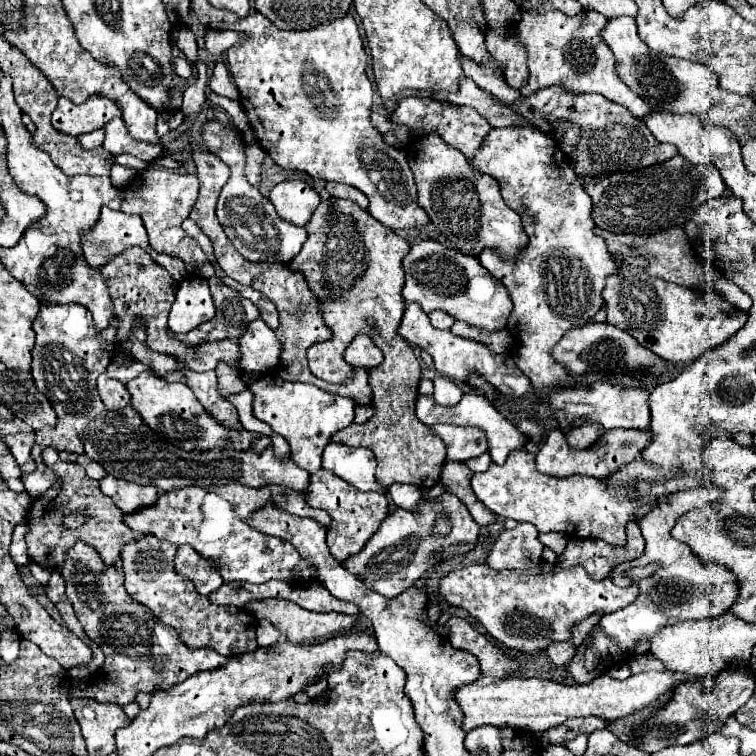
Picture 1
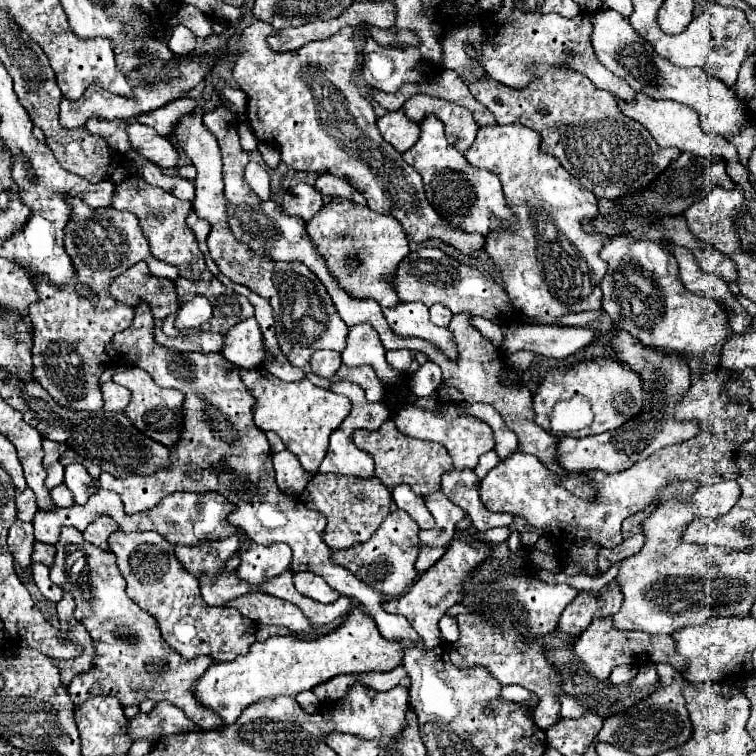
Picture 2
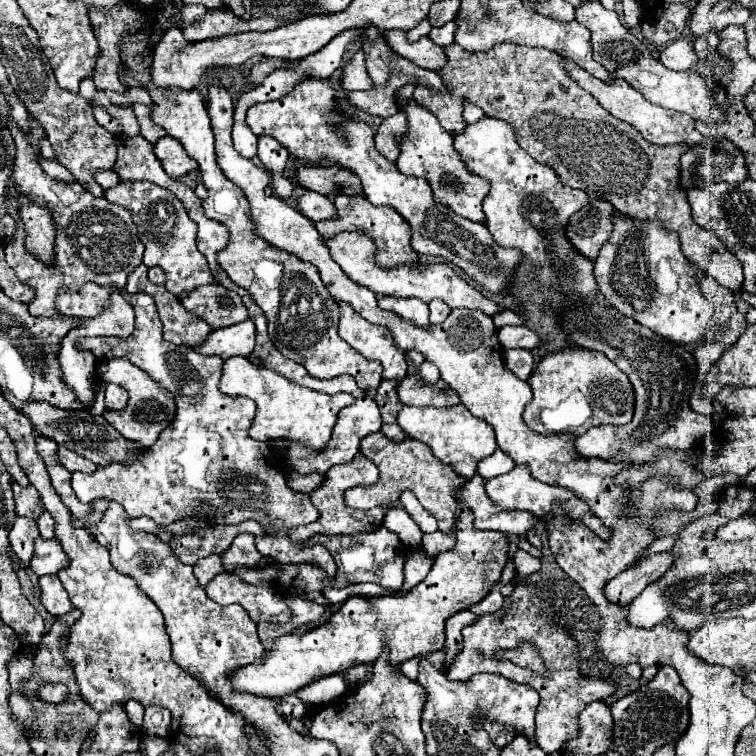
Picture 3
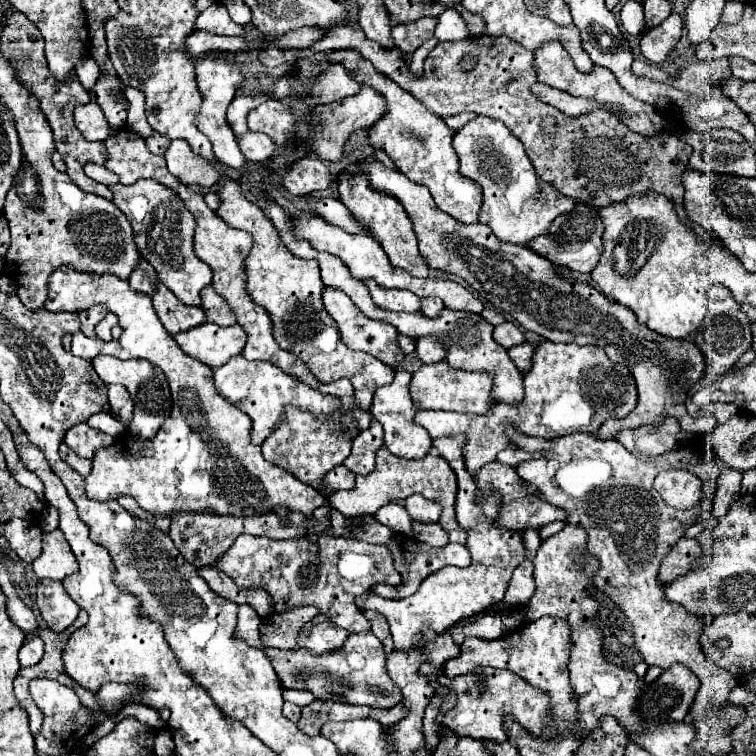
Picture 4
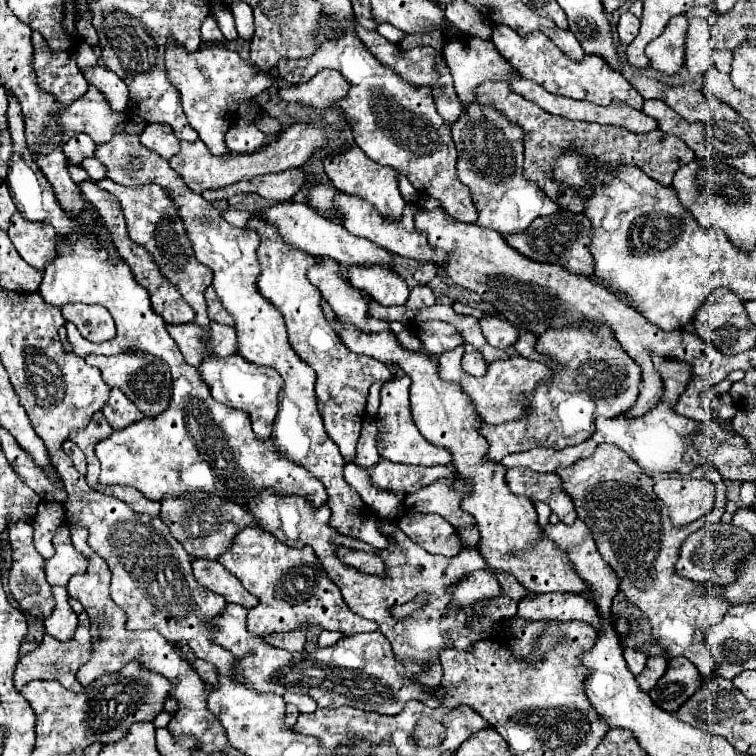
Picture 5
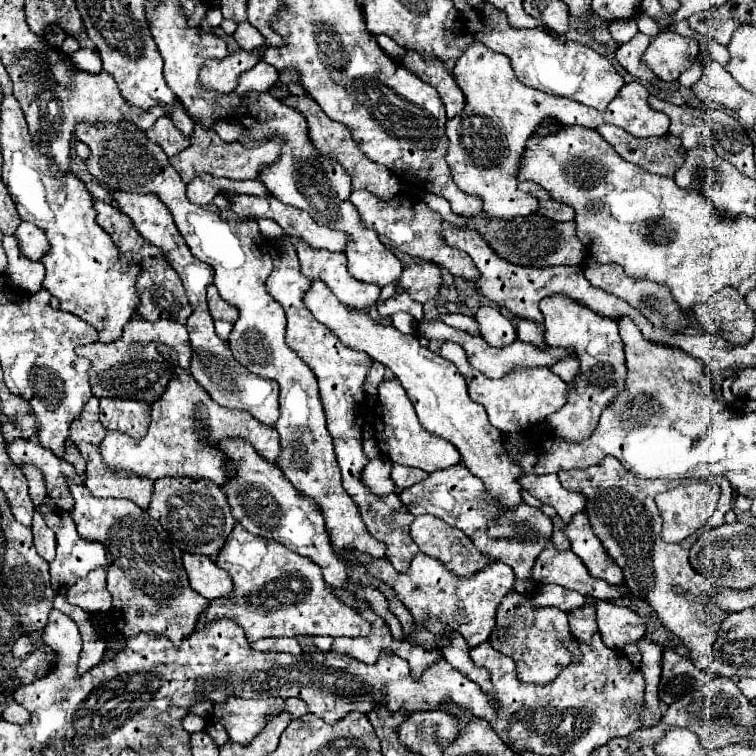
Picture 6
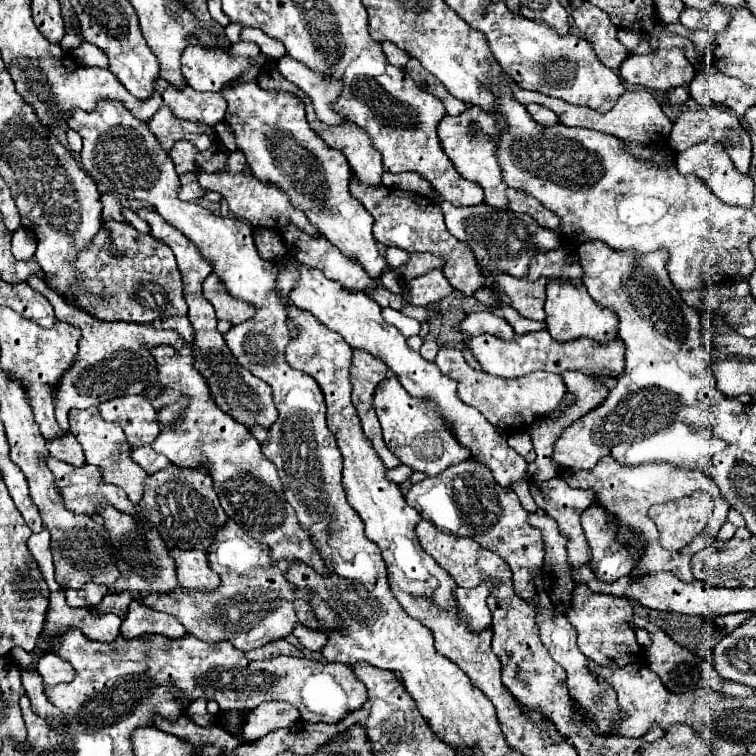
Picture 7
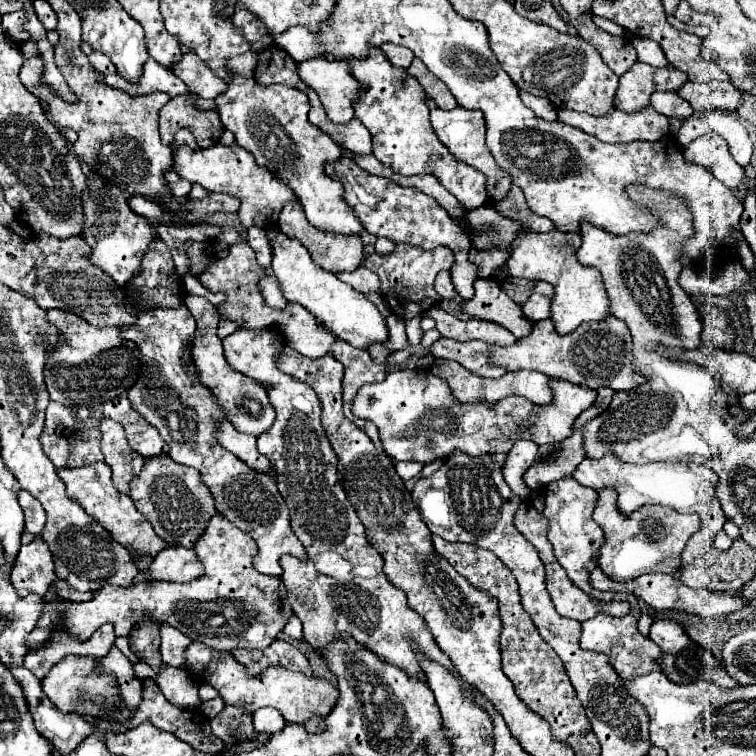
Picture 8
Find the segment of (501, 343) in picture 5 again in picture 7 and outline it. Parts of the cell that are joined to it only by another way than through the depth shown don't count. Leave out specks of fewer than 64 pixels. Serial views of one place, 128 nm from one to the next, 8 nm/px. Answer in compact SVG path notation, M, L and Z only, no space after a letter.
M480 310L472 312L460 322L460 330L466 336L478 336L478 334L492 334L502 340L512 340L514 338L514 328L498 314L490 310Z

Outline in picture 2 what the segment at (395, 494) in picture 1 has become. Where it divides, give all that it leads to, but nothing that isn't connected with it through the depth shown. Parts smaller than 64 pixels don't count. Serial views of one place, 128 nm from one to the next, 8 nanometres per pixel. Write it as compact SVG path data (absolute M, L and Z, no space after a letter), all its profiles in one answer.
M402 484L396 490L392 490L392 494L396 494L396 506L400 510L406 510L418 522L420 528L434 528L432 514L426 510L424 500L410 486Z

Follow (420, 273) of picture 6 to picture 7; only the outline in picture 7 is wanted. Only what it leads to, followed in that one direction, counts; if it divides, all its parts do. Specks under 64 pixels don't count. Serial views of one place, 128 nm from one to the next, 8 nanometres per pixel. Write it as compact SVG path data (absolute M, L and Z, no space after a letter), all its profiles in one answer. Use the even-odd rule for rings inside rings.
M388 248L384 256L386 256L388 266L390 266L392 270L400 270L400 268L406 266L408 260L410 260L410 254L404 252L404 250L398 250L398 248ZM434 268L422 276L416 276L414 280L406 280L402 296L408 304L414 306L426 306L430 302L438 302L446 298L452 292L452 286L448 284L446 276L440 268Z

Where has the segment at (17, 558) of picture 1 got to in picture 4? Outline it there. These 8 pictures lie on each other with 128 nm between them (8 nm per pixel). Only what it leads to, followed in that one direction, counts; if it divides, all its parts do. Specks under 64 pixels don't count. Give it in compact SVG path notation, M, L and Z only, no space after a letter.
M14 518L4 524L4 538L10 542L10 548L24 560L32 562L40 556L40 544L42 544L42 528L34 522L26 522L20 518Z

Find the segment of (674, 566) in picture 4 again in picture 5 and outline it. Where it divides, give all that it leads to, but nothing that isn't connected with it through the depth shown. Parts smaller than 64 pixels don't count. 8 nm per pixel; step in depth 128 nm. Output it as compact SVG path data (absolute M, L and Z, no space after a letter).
M708 524L700 528L698 532L690 534L680 548L680 556L676 560L676 572L682 578L694 580L696 584L700 582L712 582L712 584L728 584L732 582L734 576L734 564L746 554L746 548L750 548L752 538L748 532L742 528L736 528L732 524Z

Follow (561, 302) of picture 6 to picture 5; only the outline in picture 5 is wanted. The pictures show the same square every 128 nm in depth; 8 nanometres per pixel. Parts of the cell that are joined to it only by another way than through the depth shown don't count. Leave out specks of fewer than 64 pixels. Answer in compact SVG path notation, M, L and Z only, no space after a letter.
M590 326L586 328L564 328L564 330L548 330L538 336L536 350L544 356L548 356L554 364L558 364L558 370L552 370L552 376L548 382L540 382L534 392L530 394L530 412L514 422L504 422L498 426L482 422L478 428L480 434L490 444L486 452L486 460L500 462L506 454L514 452L528 452L532 448L564 448L574 446L584 440L588 440L594 434L594 420L598 416L614 418L624 414L628 408L634 406L638 392L640 392L640 366L630 360L630 356L620 348L620 344L614 340L614 334L608 326Z

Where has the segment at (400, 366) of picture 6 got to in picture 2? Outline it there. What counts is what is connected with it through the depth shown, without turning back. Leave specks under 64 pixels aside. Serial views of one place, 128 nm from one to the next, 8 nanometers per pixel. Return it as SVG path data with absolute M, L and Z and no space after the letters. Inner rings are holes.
M474 530L456 532L446 554L430 570L426 570L406 594L392 598L390 602L384 604L386 612L402 614L402 616L408 618L408 622L420 634L426 648L434 648L442 642L442 636L440 636L440 630L438 630L438 620L446 614L446 610L450 606L460 602L460 598L462 598L462 584L460 582L490 556L490 546L472 540L472 534L474 534ZM352 610L346 618L346 622L322 636L322 638L316 638L316 640L300 640L300 638L292 638L292 636L274 636L274 638L268 638L264 642L254 642L250 646L250 654L246 656L238 656L236 660L232 662L216 662L212 664L204 674L202 678L198 678L194 682L194 696L196 700L212 710L214 714L218 714L222 718L222 724L224 726L230 726L236 722L236 718L240 716L240 712L258 702L258 700L264 700L264 698L276 698L280 694L284 696L296 696L304 690L312 690L316 688L318 684L324 684L326 680L338 676L338 674L362 674L362 672L388 672L392 668L396 668L400 664L400 658L402 658L402 644L396 644L396 642L388 642L380 636L374 620L364 614L362 610Z

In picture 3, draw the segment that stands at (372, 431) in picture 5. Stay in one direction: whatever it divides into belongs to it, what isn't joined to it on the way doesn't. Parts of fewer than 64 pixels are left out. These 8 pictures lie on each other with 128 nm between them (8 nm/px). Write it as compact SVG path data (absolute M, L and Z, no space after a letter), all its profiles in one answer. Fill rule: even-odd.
M356 456L356 460L352 460L350 464L340 464L330 468L330 472L324 474L322 484L310 492L310 502L314 504L314 508L318 508L320 512L320 520L312 522L308 526L300 526L292 532L294 540L308 540L316 534L324 534L324 536L356 536L360 532L376 532L386 516L388 506L376 506L372 510L354 510L344 502L344 492L352 486L370 486L378 482L378 468L364 456ZM242 522L238 526L214 524L214 526L208 526L208 528L200 528L192 534L174 536L170 540L170 548L184 564L194 566L204 556L226 552L226 548L230 548L234 536L238 536L242 532L260 536L262 528L256 522Z

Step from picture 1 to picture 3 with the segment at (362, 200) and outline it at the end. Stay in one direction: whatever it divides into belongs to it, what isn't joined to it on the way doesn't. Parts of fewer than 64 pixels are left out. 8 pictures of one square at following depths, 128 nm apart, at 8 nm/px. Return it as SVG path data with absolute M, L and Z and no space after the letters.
M302 166L296 174L298 184L318 194L346 194L362 196L362 186L358 176L340 166Z

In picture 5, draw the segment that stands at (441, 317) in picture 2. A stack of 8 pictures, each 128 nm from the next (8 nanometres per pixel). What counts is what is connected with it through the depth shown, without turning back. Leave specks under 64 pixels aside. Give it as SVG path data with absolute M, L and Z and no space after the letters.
M414 286L410 290L410 298L406 302L406 306L410 310L420 310L424 306L434 306L436 304L436 296L428 286Z

